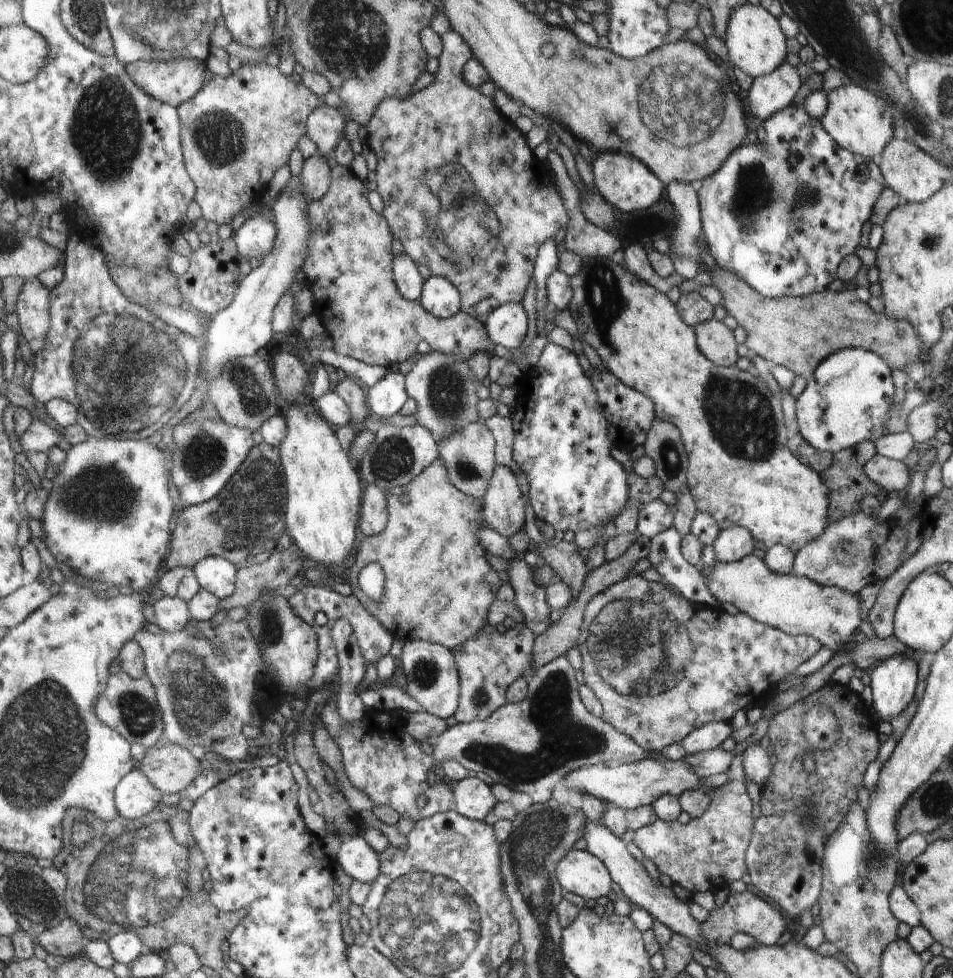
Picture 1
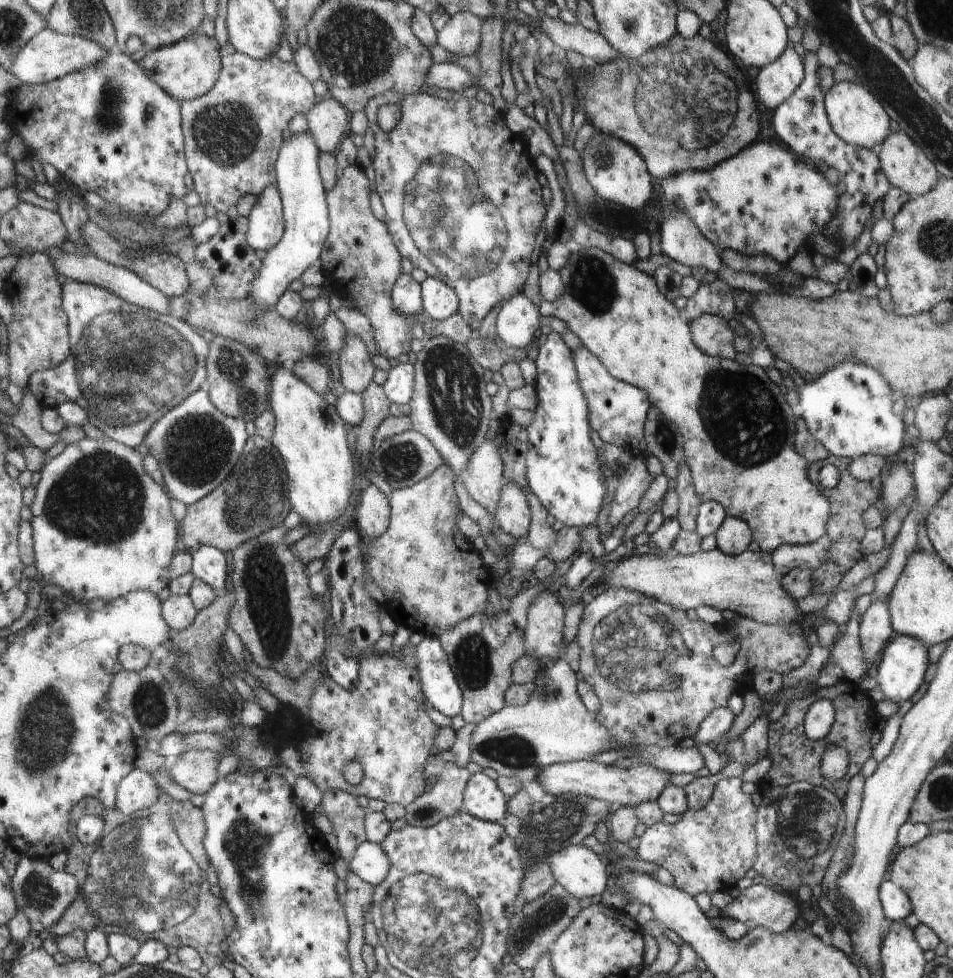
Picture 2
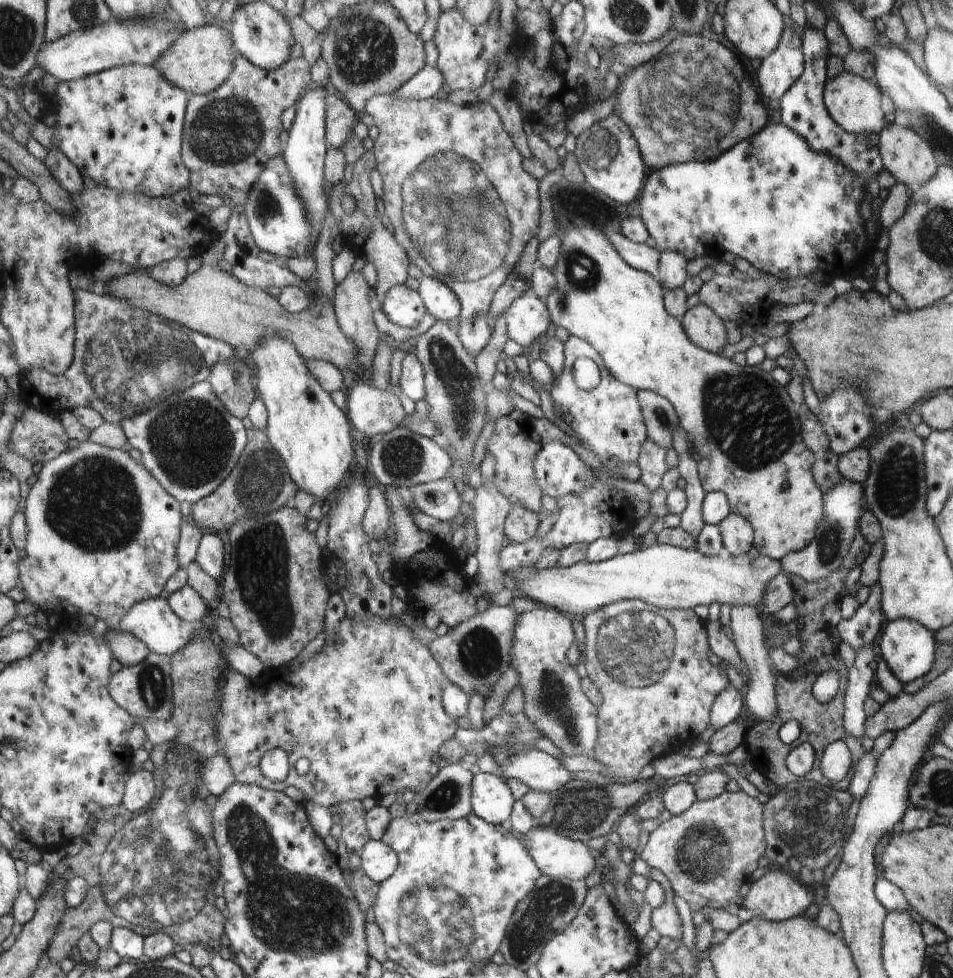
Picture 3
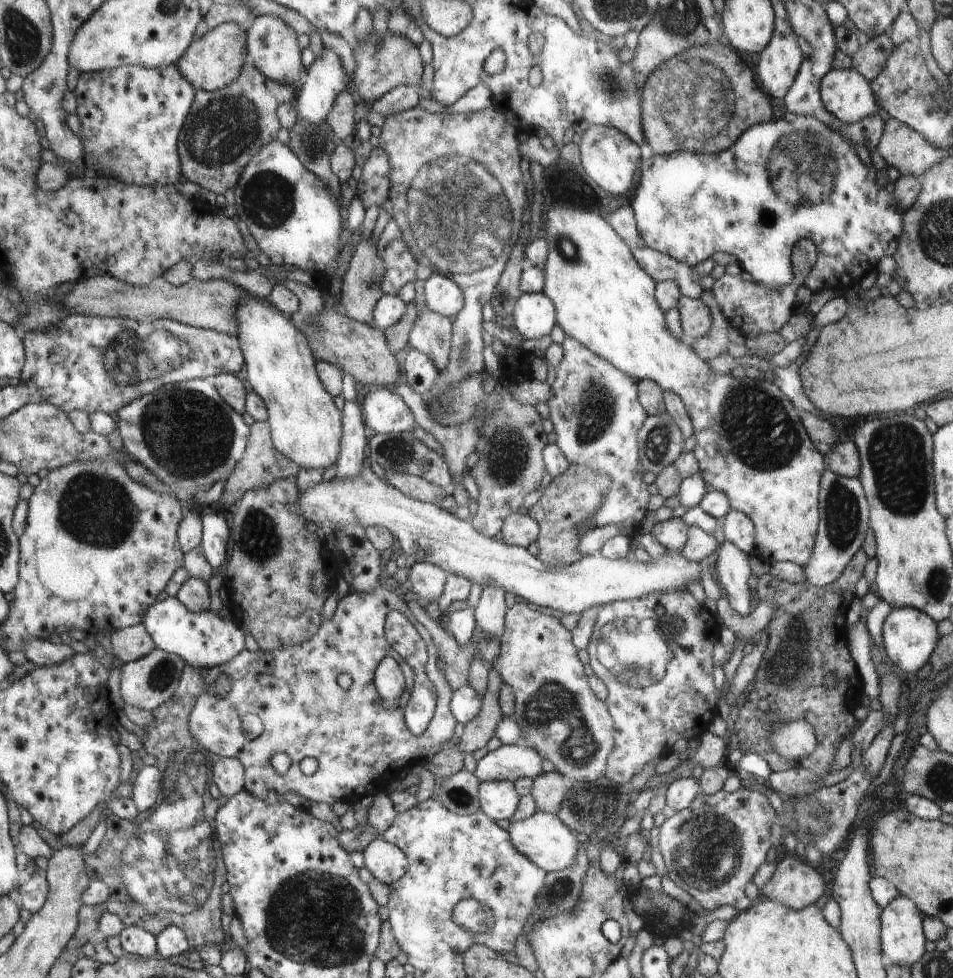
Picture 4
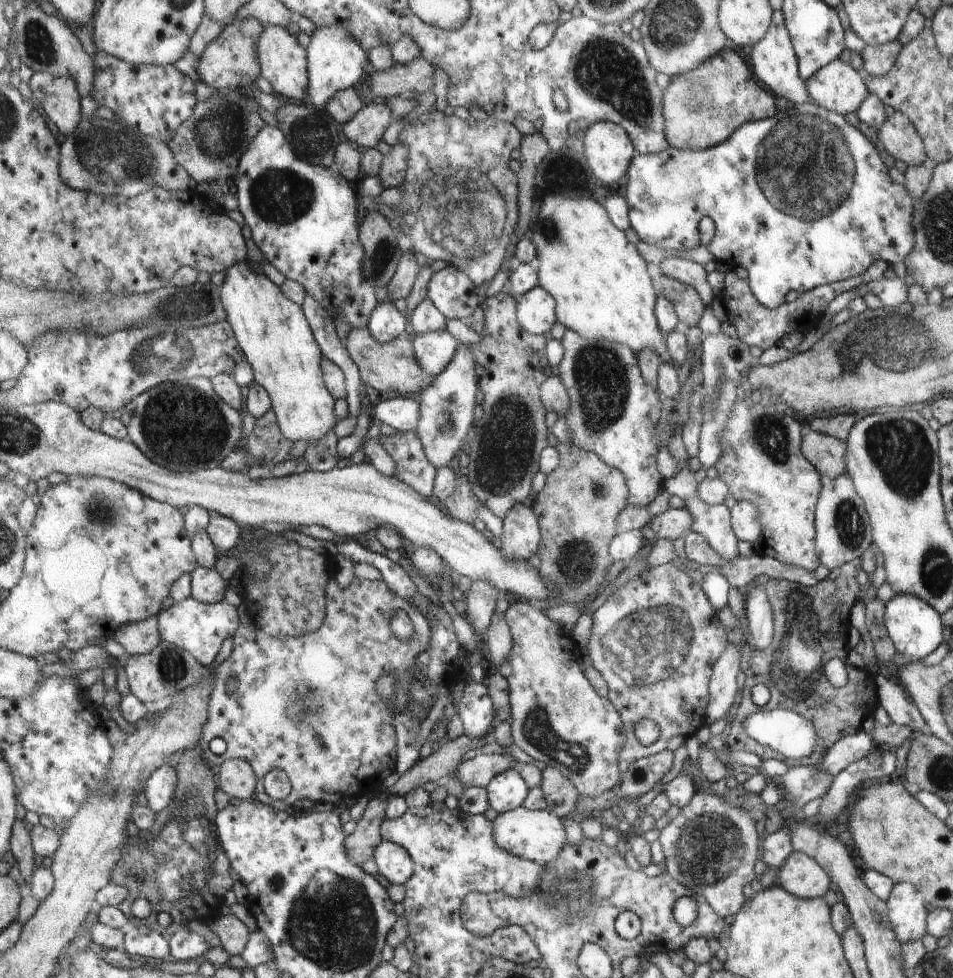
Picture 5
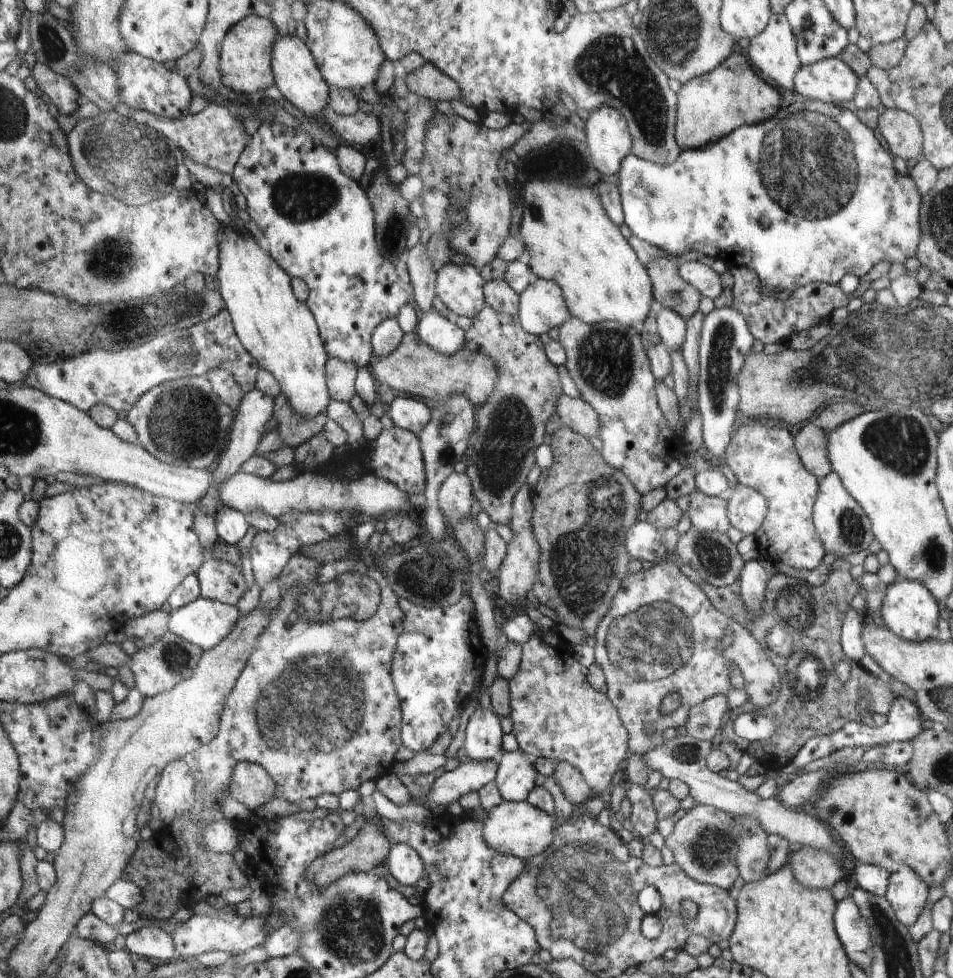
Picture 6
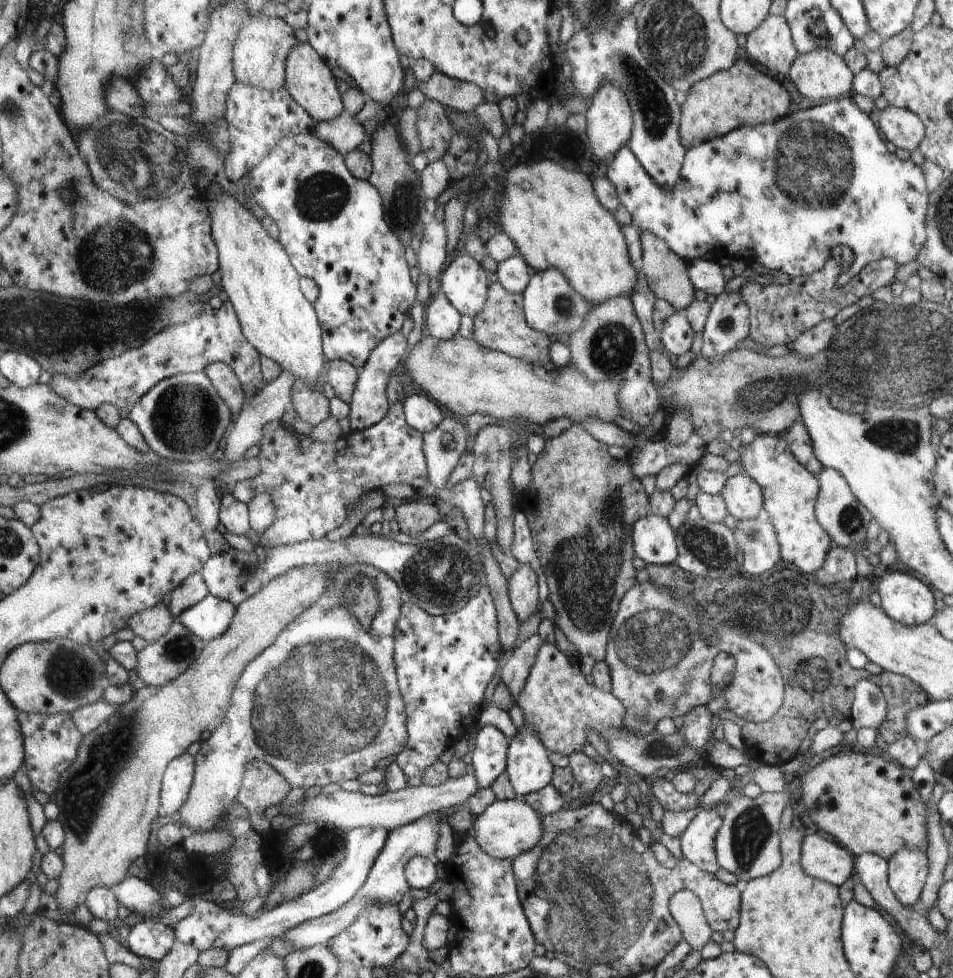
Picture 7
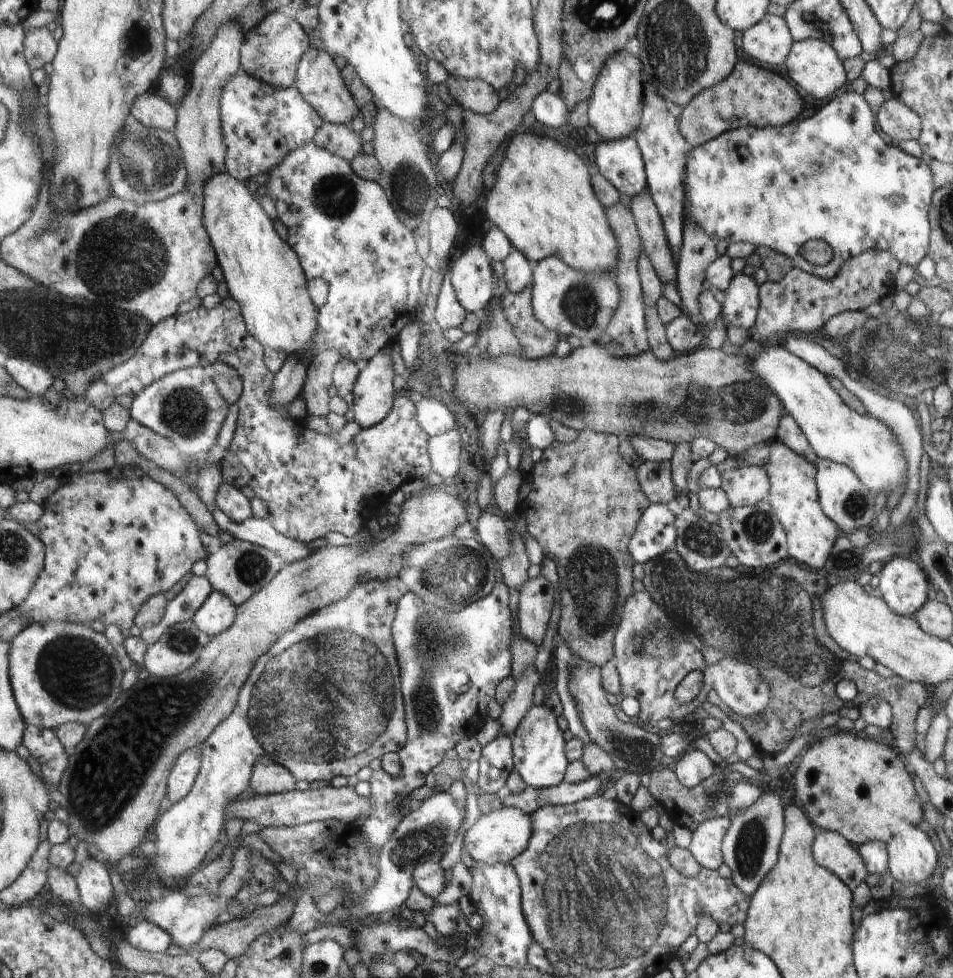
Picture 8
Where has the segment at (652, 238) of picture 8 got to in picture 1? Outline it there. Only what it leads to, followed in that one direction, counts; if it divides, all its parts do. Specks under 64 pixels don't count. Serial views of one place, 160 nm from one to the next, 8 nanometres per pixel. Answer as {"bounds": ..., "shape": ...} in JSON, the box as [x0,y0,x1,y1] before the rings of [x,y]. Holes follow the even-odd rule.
{"bounds":[695,317,739,367],"shape":[[[715,317],[695,326],[698,346],[702,354],[718,366],[731,367],[736,365],[739,356],[736,352],[737,343],[734,331],[718,321]]]}

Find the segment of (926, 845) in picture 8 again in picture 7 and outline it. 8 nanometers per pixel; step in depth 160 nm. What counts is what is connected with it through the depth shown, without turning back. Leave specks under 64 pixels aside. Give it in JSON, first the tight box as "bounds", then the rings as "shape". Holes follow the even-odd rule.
{"bounds":[887,848,929,905],"shape":[[[902,848],[887,860],[889,885],[901,905],[916,904],[925,888],[929,857],[922,849]]]}

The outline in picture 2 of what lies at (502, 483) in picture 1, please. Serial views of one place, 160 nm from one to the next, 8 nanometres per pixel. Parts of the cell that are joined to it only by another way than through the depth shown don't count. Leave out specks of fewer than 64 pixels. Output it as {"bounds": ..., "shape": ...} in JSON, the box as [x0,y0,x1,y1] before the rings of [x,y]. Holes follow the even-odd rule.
{"bounds":[494,483,531,541],"shape":[[[514,483],[503,485],[494,514],[494,522],[520,541],[526,539],[531,523],[531,510],[524,491]]]}

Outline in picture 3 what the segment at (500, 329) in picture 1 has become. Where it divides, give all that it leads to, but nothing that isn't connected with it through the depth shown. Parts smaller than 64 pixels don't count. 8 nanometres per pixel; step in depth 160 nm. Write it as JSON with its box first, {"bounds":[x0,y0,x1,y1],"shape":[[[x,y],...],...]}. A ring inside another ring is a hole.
{"bounds":[504,292,550,346],"shape":[[[532,292],[513,300],[504,312],[509,338],[520,346],[530,346],[550,326],[548,309]]]}

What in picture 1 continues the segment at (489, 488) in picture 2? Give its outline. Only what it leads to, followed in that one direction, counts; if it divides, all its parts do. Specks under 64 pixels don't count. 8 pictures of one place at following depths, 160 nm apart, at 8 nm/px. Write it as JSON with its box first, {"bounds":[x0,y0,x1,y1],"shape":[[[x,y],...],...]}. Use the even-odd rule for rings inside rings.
{"bounds":[437,420,497,502],"shape":[[[478,420],[466,425],[460,433],[451,435],[445,441],[437,441],[439,444],[439,457],[448,467],[449,479],[458,490],[464,494],[473,496],[483,502],[489,480],[497,465],[495,459],[495,438],[485,425],[483,420]]]}

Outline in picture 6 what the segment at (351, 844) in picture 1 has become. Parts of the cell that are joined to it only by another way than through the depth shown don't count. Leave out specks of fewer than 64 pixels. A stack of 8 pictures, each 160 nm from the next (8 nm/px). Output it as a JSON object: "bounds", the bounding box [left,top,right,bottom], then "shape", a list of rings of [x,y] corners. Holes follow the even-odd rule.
{"bounds":[385,844,425,887],"shape":[[[390,844],[385,863],[388,872],[400,885],[414,887],[414,884],[424,876],[425,866],[422,866],[421,856],[408,844]]]}

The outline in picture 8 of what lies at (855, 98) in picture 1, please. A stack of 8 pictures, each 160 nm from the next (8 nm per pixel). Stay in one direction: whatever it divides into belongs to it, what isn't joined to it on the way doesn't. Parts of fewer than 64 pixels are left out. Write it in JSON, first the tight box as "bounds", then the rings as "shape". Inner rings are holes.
{"bounds":[785,38,848,100],"shape":[[[807,38],[804,41],[794,41],[785,65],[788,76],[796,82],[796,86],[820,100],[832,96],[844,82],[848,82],[846,70],[842,68],[837,51],[833,49],[832,44],[822,39]]]}

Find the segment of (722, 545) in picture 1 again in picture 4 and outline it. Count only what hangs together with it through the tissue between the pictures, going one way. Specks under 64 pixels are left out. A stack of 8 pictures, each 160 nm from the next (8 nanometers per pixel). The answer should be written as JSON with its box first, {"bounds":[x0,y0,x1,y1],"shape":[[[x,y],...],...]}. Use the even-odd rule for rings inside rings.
{"bounds":[722,508,754,554],"shape":[[[731,508],[722,522],[725,540],[748,554],[754,548],[754,524],[749,515]]]}

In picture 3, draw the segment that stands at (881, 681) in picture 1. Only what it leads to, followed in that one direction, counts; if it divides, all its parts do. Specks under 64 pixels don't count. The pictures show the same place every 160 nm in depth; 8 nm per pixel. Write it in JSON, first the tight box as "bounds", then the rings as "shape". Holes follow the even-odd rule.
{"bounds":[877,618,936,684],"shape":[[[909,618],[886,622],[884,625],[877,642],[877,652],[902,684],[928,674],[934,664],[936,646],[934,646],[934,636],[928,632],[928,629],[929,627]]]}

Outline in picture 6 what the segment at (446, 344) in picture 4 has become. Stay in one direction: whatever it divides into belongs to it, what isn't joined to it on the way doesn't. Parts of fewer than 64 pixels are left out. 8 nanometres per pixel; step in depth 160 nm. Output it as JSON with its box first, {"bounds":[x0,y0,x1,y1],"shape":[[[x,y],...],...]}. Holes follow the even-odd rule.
{"bounds":[406,245,436,315],"shape":[[[416,245],[406,250],[406,262],[412,275],[414,307],[419,315],[428,314],[434,309],[436,272],[432,270],[432,262],[424,250],[425,246]]]}

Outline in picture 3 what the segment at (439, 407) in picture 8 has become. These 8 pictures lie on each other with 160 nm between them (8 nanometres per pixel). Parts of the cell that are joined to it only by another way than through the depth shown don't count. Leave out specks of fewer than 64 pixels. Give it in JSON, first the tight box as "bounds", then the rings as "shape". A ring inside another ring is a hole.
{"bounds":[347,384,407,441],"shape":[[[358,384],[347,391],[347,413],[358,436],[367,441],[393,431],[407,416],[390,389],[383,391],[370,384]]]}

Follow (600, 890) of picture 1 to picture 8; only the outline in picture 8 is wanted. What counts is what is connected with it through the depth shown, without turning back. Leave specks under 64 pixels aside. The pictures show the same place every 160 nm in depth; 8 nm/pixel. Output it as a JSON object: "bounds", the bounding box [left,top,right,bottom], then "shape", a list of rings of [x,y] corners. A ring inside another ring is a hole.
{"bounds":[464,807,533,865],"shape":[[[502,807],[483,815],[468,829],[464,839],[466,849],[474,861],[495,865],[510,863],[525,852],[533,836],[531,815],[516,807]]]}

